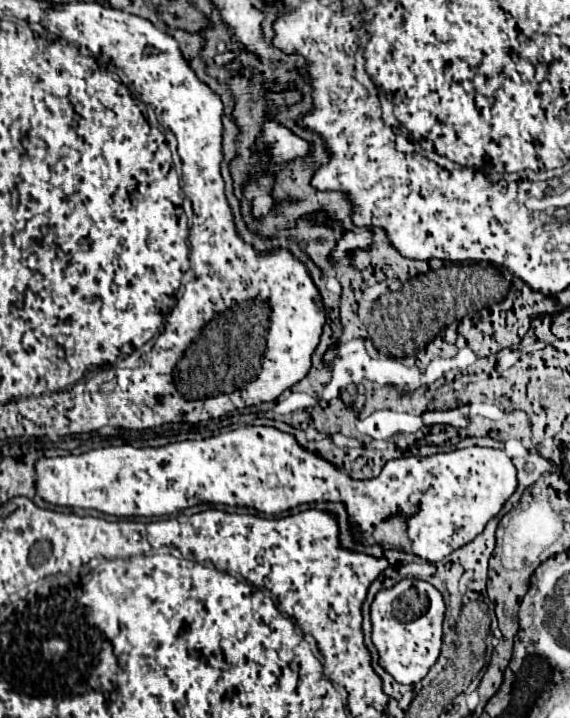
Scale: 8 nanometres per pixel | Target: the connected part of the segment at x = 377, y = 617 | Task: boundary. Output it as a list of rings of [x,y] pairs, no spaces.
[[[404,578],[392,588],[378,592],[378,598],[374,598],[374,604],[370,606],[372,642],[378,650],[380,666],[398,684],[420,682],[438,660],[445,612],[446,604],[442,594],[430,582],[414,578]]]

